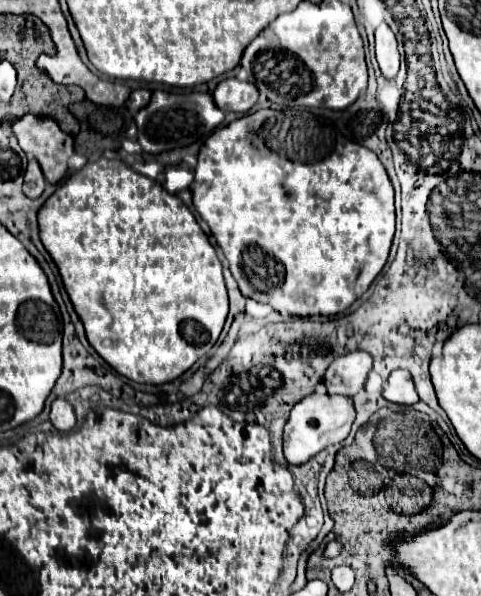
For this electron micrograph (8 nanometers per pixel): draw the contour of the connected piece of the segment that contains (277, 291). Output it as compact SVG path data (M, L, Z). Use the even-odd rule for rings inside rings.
M255 110L255 114L243 116L239 120L233 120L227 126L215 128L211 136L203 142L197 154L197 166L195 166L195 180L189 186L193 194L193 206L199 212L199 216L209 224L211 234L215 236L217 244L221 246L229 270L233 278L239 284L239 290L245 298L255 298L259 302L269 302L277 312L285 310L293 316L333 316L343 310L347 310L375 280L375 276L381 272L381 268L387 262L389 248L395 234L395 206L393 206L393 184L385 172L385 166L379 162L377 154L371 150L351 142L339 130L321 118L313 118L309 110ZM285 154L327 154L327 158L321 158L319 162L295 162L289 160Z

